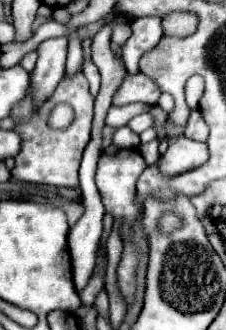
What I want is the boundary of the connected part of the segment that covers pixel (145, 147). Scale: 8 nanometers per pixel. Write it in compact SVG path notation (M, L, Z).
M153 140L153 142L149 142L149 144L141 144L141 146L139 146L139 152L141 152L141 156L145 158L147 166L151 166L151 164L155 164L155 162L159 160L159 150L157 150L157 146L159 146L159 140Z

